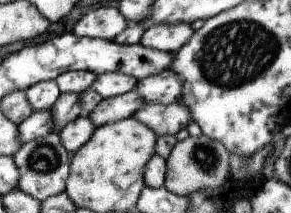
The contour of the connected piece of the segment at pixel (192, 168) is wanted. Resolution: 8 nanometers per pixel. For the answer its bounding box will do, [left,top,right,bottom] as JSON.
[164,134,230,197]

